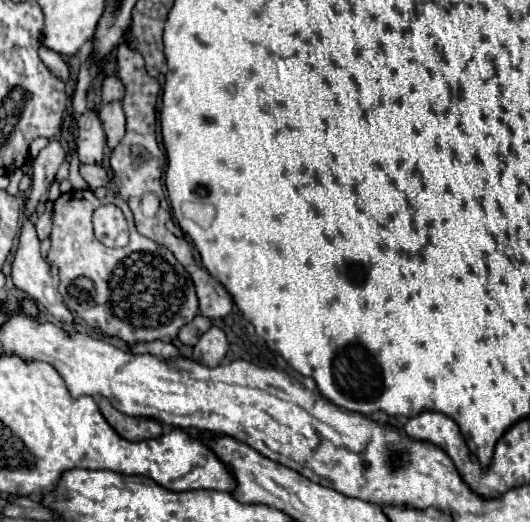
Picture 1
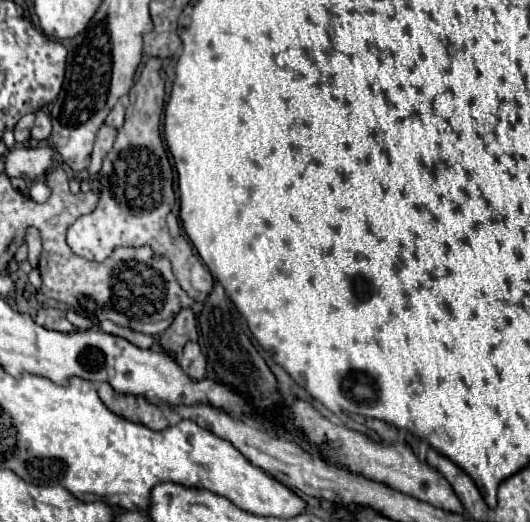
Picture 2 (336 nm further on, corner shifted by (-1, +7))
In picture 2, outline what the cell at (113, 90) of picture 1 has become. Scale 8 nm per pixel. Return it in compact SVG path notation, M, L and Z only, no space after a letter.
M122 97L116 107L110 111L110 115L106 117L106 125L114 127L114 129L120 129L124 125L124 113L126 113L126 107L128 107L128 97Z

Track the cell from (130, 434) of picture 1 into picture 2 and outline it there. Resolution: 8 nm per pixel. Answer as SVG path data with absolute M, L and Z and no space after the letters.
M100 383L98 393L100 393L100 399L104 401L104 405L112 413L116 413L124 419L130 419L134 423L142 423L142 425L156 429L156 431L168 427L168 421L166 421L162 409L158 405L146 401L144 397L116 393L108 383Z

